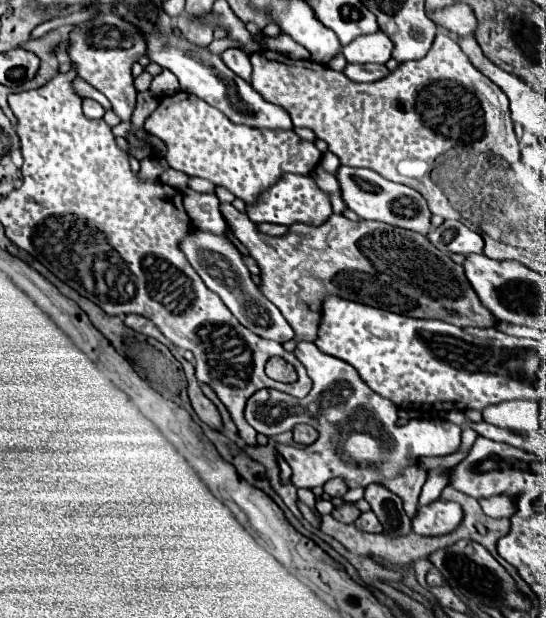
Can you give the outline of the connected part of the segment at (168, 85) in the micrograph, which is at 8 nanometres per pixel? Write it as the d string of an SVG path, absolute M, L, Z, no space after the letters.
M163 69L160 75L152 79L152 91L156 95L166 95L168 91L178 91L178 89L180 89L178 79L168 69Z

